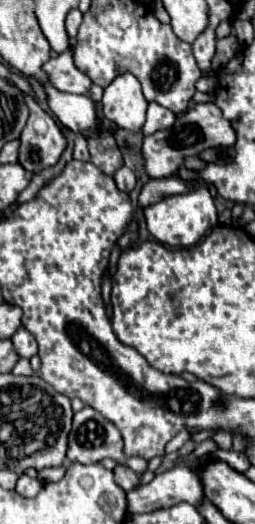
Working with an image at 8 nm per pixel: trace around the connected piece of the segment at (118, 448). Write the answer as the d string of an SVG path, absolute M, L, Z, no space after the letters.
M89 406L73 414L67 444L67 460L71 462L95 464L103 458L113 458L117 462L125 458L117 428Z

